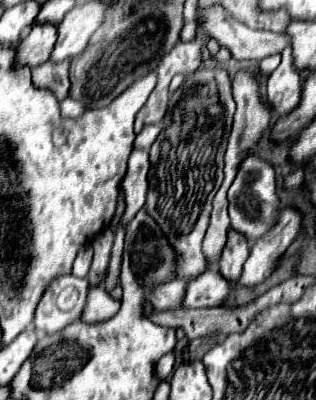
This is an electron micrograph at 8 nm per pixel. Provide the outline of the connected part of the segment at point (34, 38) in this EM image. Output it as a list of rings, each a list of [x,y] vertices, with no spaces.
[[[34,25],[30,35],[16,47],[16,67],[40,67],[48,61],[56,41],[56,25]]]

